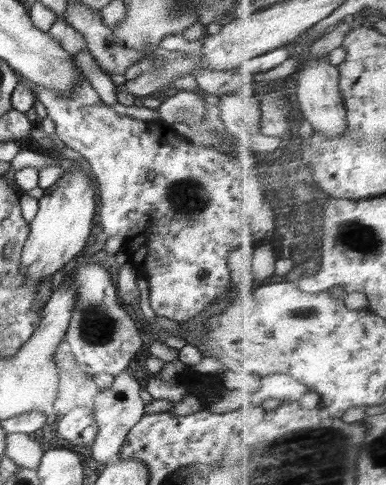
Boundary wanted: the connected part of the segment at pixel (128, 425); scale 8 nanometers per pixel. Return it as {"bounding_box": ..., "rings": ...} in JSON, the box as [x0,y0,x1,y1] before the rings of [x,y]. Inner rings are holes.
{"bounding_box":[91,369,144,465],"rings":[[[129,369],[114,376],[113,385],[110,388],[101,388],[94,398],[94,420],[99,427],[97,438],[91,443],[91,457],[95,463],[105,465],[116,461],[130,429],[143,418],[144,404],[139,396],[140,389],[137,378]]]}

